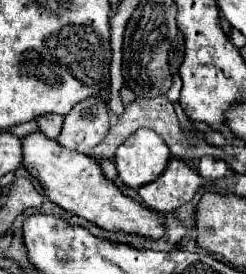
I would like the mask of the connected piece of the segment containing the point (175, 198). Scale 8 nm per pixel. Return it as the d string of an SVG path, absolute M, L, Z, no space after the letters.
M170 160L164 174L158 180L138 188L138 194L148 208L168 214L190 202L204 184L206 180L182 160Z

